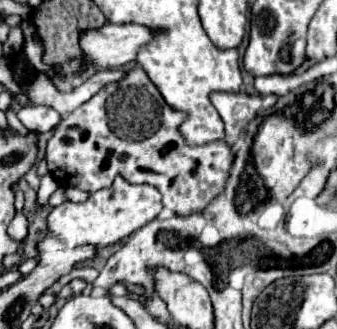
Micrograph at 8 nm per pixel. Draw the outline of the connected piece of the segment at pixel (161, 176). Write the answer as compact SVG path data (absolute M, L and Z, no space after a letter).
M139 66L135 68L129 70L123 80L101 88L91 100L87 100L61 120L51 140L47 142L45 160L49 172L61 186L75 186L87 192L109 188L115 176L123 176L129 184L155 186L163 196L163 206L179 216L199 212L225 188L233 164L231 148L223 140L195 148L183 144L183 138L179 136L183 112L175 112L171 106L167 106L155 84L145 76L145 72Z

